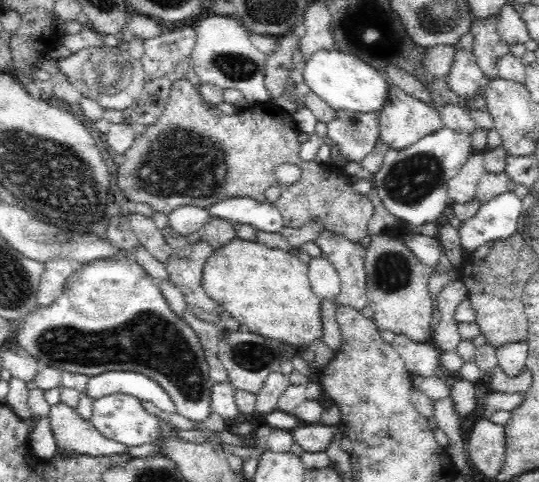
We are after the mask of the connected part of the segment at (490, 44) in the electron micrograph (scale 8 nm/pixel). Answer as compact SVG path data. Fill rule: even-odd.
M498 16L478 21L470 28L474 36L473 54L482 73L491 80L499 77L498 60L510 52L510 46L499 38L497 32Z

